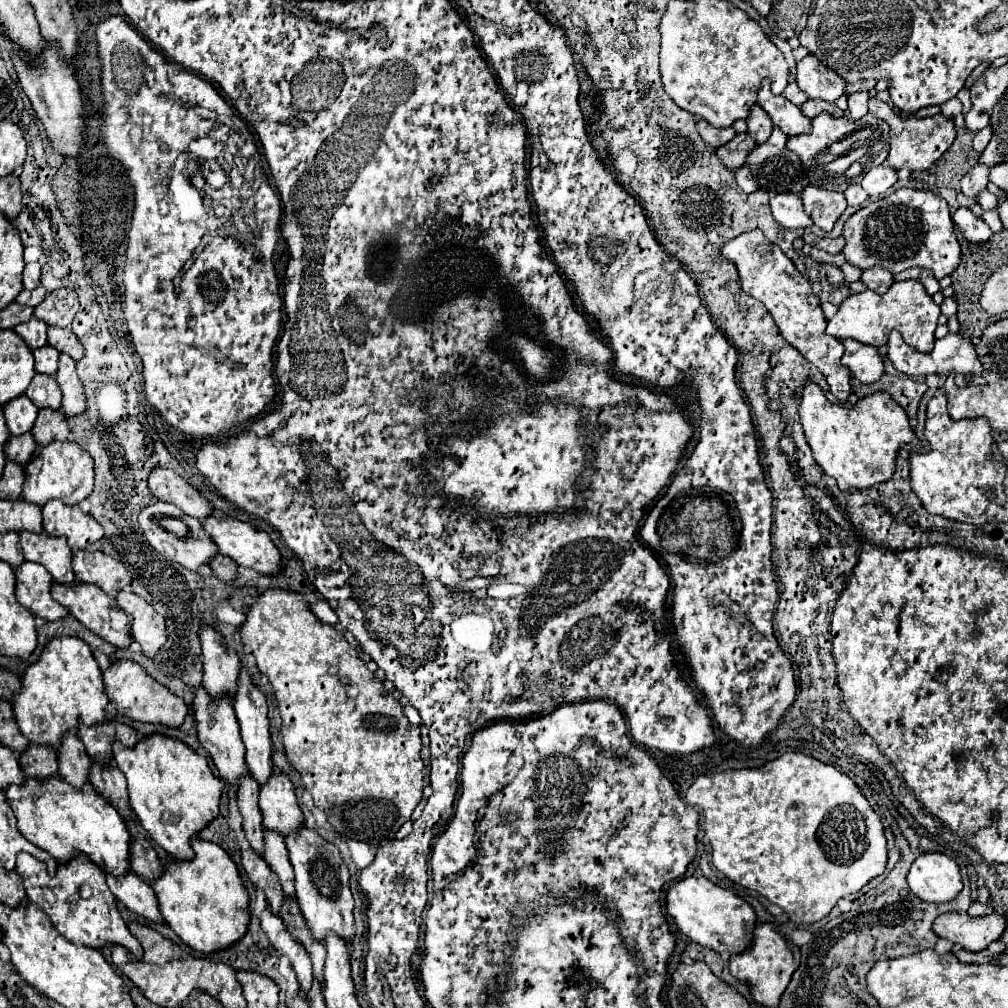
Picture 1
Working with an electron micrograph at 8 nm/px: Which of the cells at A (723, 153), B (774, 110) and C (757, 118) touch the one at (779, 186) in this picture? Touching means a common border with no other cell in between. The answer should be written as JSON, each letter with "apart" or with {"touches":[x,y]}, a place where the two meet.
{"A":{"touches":[750,153]},"B":{"touches":[782,131]},"C":{"touches":[767,138]}}

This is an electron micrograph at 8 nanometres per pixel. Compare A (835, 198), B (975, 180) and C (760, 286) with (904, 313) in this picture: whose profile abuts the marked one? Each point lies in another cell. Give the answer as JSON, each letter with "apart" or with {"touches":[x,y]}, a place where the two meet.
{"A":"apart","B":"apart","C":{"touches":[829,334]}}

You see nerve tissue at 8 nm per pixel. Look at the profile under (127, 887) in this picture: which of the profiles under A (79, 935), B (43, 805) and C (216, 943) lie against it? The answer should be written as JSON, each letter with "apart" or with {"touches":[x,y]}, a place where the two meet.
{"A":{"touches":[109,888]},"B":{"touches":[118,877]},"C":{"touches":[158,903]}}

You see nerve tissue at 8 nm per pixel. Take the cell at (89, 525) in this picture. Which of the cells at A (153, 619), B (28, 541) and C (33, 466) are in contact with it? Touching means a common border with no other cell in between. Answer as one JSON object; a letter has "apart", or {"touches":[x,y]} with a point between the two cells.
{"A":"apart","B":{"touches":[60,536]},"C":{"touches":[60,501]}}

